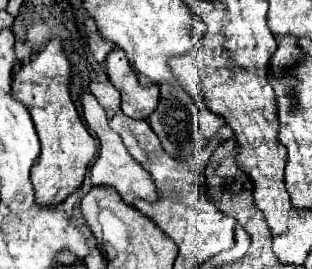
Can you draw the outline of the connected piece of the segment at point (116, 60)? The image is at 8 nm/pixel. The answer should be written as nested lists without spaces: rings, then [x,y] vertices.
[[[118,47],[106,57],[106,73],[122,95],[122,111],[134,119],[148,119],[158,105],[158,85],[144,87],[132,71],[126,53]]]

